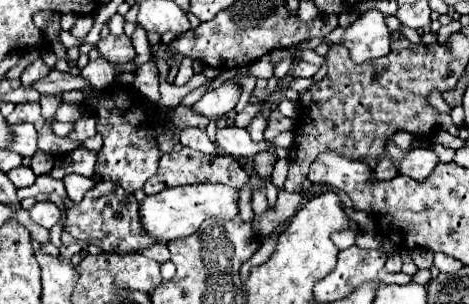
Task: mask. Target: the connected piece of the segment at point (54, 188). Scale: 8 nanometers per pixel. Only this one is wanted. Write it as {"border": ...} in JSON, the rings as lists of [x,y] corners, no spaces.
{"border":[[[49,174],[39,176],[33,186],[21,188],[21,190],[17,192],[17,196],[19,196],[21,200],[27,198],[27,196],[37,196],[37,194],[59,194],[61,198],[67,196],[67,194],[65,194],[65,188],[63,188],[63,182],[61,182],[61,180],[55,180],[55,178],[49,176]]]}

